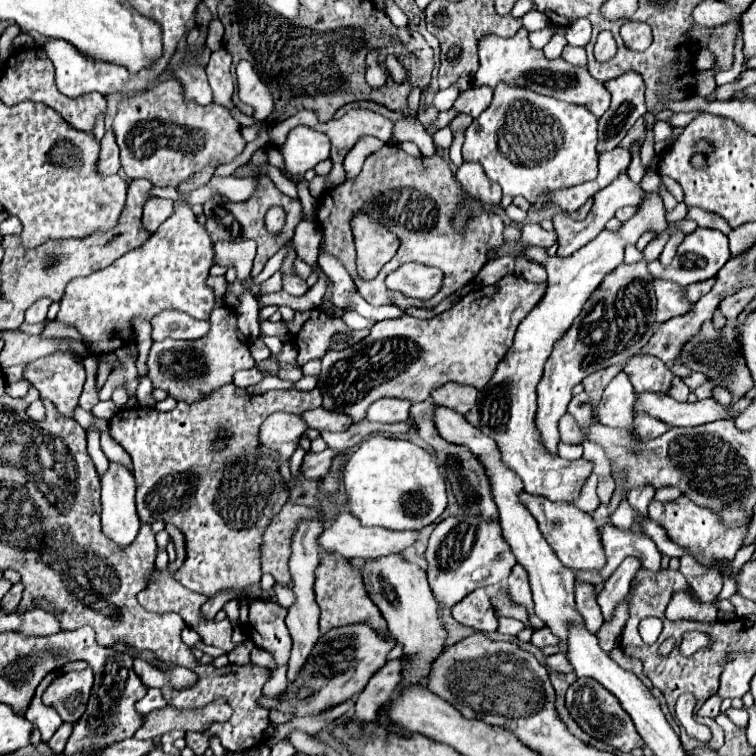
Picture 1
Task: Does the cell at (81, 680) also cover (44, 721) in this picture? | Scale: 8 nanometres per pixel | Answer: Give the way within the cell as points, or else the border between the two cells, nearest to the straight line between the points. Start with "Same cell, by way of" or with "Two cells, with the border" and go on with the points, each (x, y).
Two cells, with the border (57, 677), (53, 679), (49, 688), (45, 689), (41, 699), (46, 706), (52, 707), (58, 712), (63, 722)

